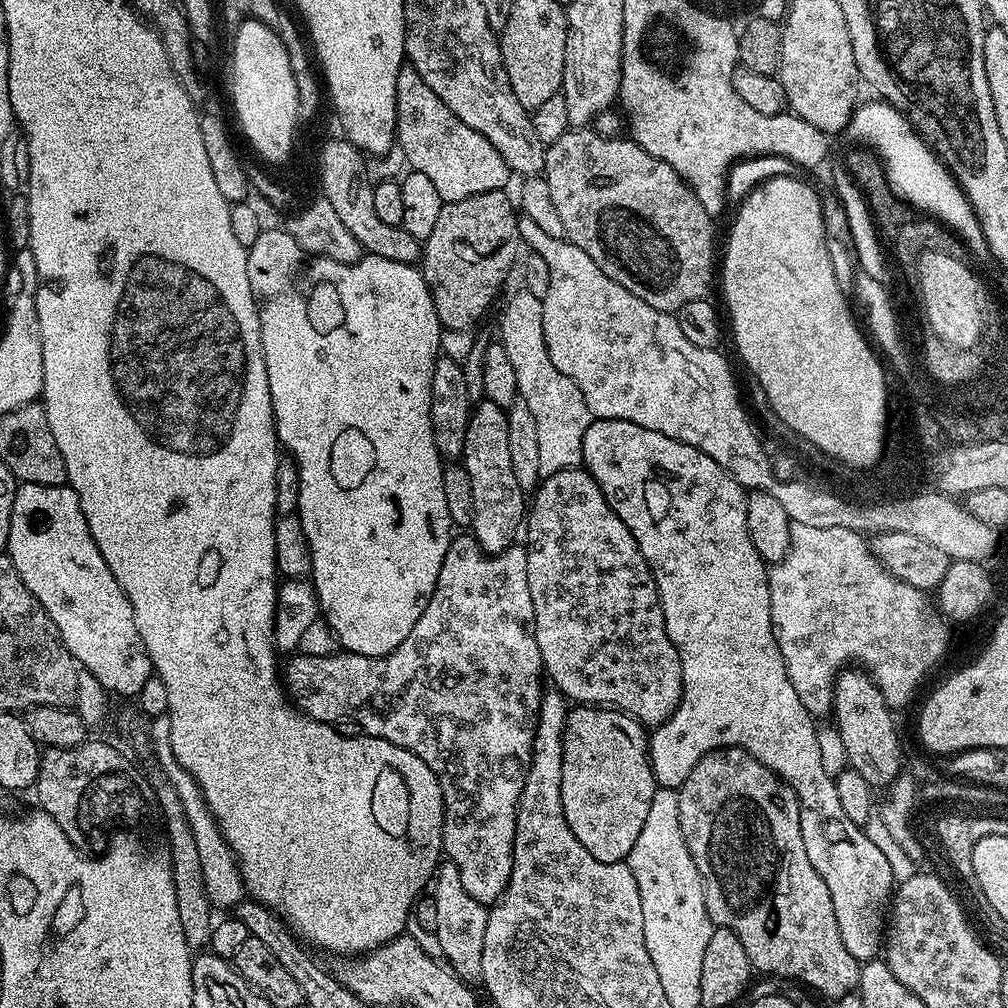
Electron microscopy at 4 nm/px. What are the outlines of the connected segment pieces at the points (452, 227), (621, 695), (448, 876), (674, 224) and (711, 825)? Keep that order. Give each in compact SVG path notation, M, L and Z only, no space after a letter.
M504 190L483 192L445 204L438 214L434 230L430 230L430 238L423 241L424 286L432 296L441 329L473 329L473 325L487 314L512 263L513 268L517 263L516 251L522 248L520 231L516 226L518 214L506 193Z
M583 467L558 470L558 474L543 477L531 497L530 507L526 512L526 532L527 528L526 582L530 582L530 598L534 601L536 641L538 650L542 654L547 679L549 681L552 679L556 683L553 684L555 691L561 692L569 701L580 706L607 706L627 712L648 730L654 730L659 724L665 724L674 714L684 693L682 662L678 658L678 650L674 650L674 642L670 642L666 634L666 622L662 614L658 590L652 572L648 569L646 558L642 558L642 550L638 550L638 542L634 542L634 534L630 534L626 522L622 522L622 518L618 518L618 514L614 514L614 510L606 502L598 482L594 482L592 475Z
M443 861L437 867L432 895L437 907L437 923L435 933L444 954L444 960L460 979L472 982L481 974L482 947L485 941L488 911L485 905L466 894L462 886L458 868L449 861Z
M569 130L562 134L562 138L558 138L558 142L547 145L546 149L542 175L550 186L550 194L554 197L554 207L562 217L562 230L565 237L571 244L578 246L578 250L586 250L586 254L590 254L590 258L594 258L598 270L602 270L602 274L606 274L606 278L614 278L614 282L618 282L618 286L626 286L626 290L630 290L630 294L634 294L634 298L642 298L642 302L646 302L646 306L654 306L654 310L673 314L679 312L682 306L686 306L686 302L703 300L709 295L708 287L712 284L712 267L715 264L717 267L718 264L716 228L712 225L715 224L714 217L706 214L706 210L702 210L702 202L698 202L698 198L688 189L684 179L672 167L666 162L654 158L654 154L646 154L646 150L642 150L642 146L638 146L636 141L631 138L601 136L595 130Z
M726 748L706 754L690 770L690 778L681 784L678 798L678 822L682 826L682 838L686 838L686 846L694 858L694 862L700 871L700 877L704 879L704 897L706 898L706 914L712 919L717 928L725 928L734 934L738 934L738 942L746 949L753 969L757 973L769 972L772 976L789 976L792 980L801 980L813 988L813 993L821 992L824 996L839 998L855 993L860 983L861 961L846 950L842 943L842 934L838 934L838 918L834 918L834 902L830 899L830 890L826 890L826 882L810 866L810 858L806 854L806 842L802 842L802 822L800 821L800 803L795 790L785 780L775 776L762 762L758 762L748 752L741 748Z

